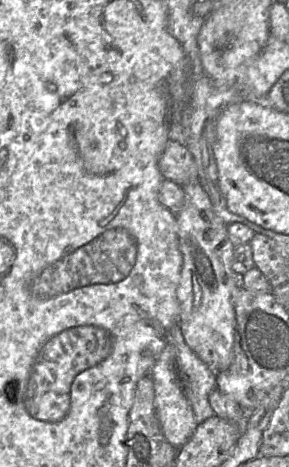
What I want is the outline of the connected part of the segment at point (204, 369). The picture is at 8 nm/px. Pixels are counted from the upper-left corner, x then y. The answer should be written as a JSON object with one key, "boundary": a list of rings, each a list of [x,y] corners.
{"boundary":[[[179,324],[171,328],[168,340],[176,348],[183,391],[192,407],[196,423],[200,424],[214,415],[209,394],[216,388],[216,372],[186,344]]]}

